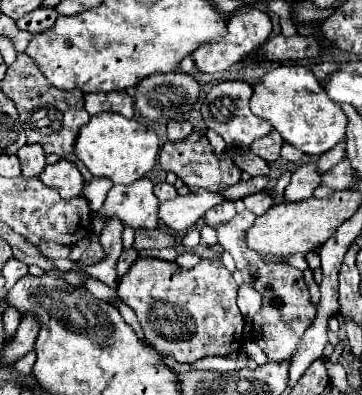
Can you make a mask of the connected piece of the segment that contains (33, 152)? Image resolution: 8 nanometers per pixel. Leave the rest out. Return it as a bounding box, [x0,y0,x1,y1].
[17,143,45,177]

